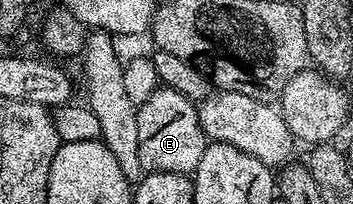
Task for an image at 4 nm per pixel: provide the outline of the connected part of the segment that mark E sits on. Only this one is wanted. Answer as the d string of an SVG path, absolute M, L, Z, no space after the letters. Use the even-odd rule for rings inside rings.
M160 85L154 94L136 108L138 121L138 161L141 172L166 171L191 176L202 153L210 142L204 136L204 127L200 124L197 104L182 93Z

